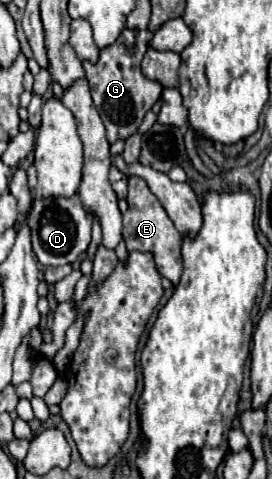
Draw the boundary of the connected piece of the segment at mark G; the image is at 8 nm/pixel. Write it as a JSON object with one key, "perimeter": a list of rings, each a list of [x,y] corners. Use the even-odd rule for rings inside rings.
{"perimeter":[[[124,29],[108,49],[100,51],[100,59],[96,65],[84,61],[84,71],[90,85],[92,101],[106,125],[106,135],[110,143],[116,143],[118,139],[128,139],[132,133],[136,133],[146,111],[152,109],[152,105],[158,101],[162,93],[162,85],[146,79],[140,71],[140,61],[148,49],[150,39],[152,33],[148,29],[138,31],[138,35],[132,29]]]}

